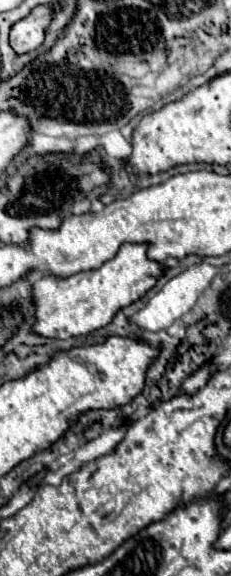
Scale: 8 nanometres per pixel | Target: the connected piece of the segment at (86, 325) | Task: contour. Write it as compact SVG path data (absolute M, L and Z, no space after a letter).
M123 243L119 253L95 271L83 271L67 279L47 275L33 283L31 291L35 305L33 333L49 339L69 339L97 331L109 325L119 309L141 299L157 283L161 273L163 267L147 257L147 245Z

